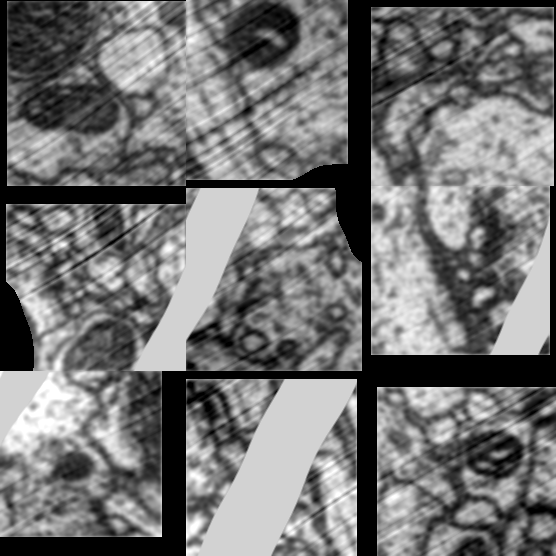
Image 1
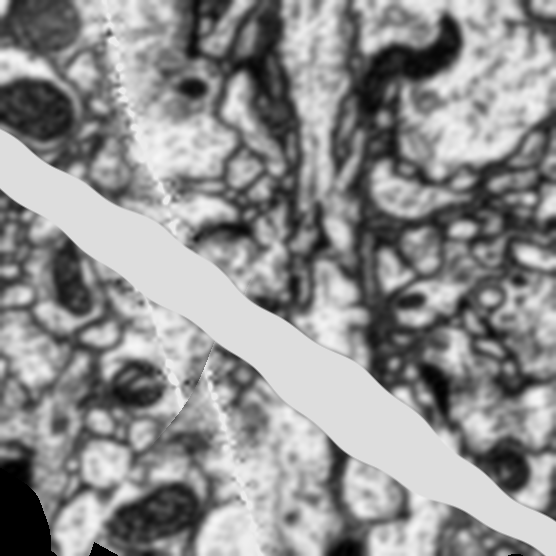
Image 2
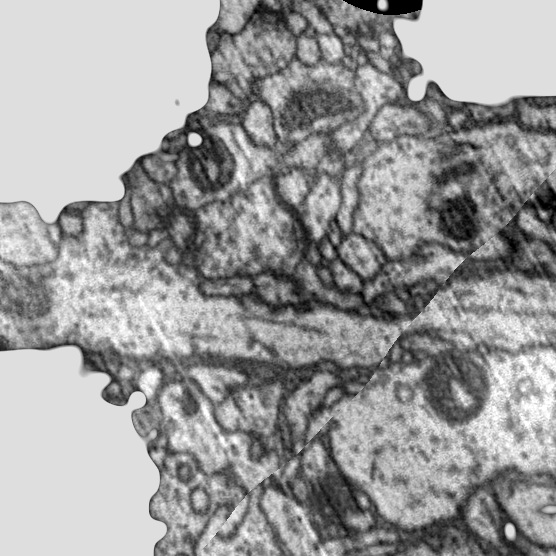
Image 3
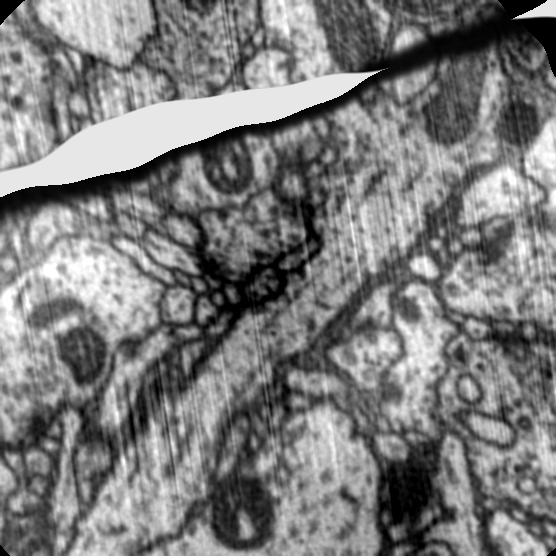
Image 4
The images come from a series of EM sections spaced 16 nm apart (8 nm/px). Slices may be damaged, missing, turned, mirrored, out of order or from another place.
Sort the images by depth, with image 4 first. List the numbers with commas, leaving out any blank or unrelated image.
4, 3, 1, 2

